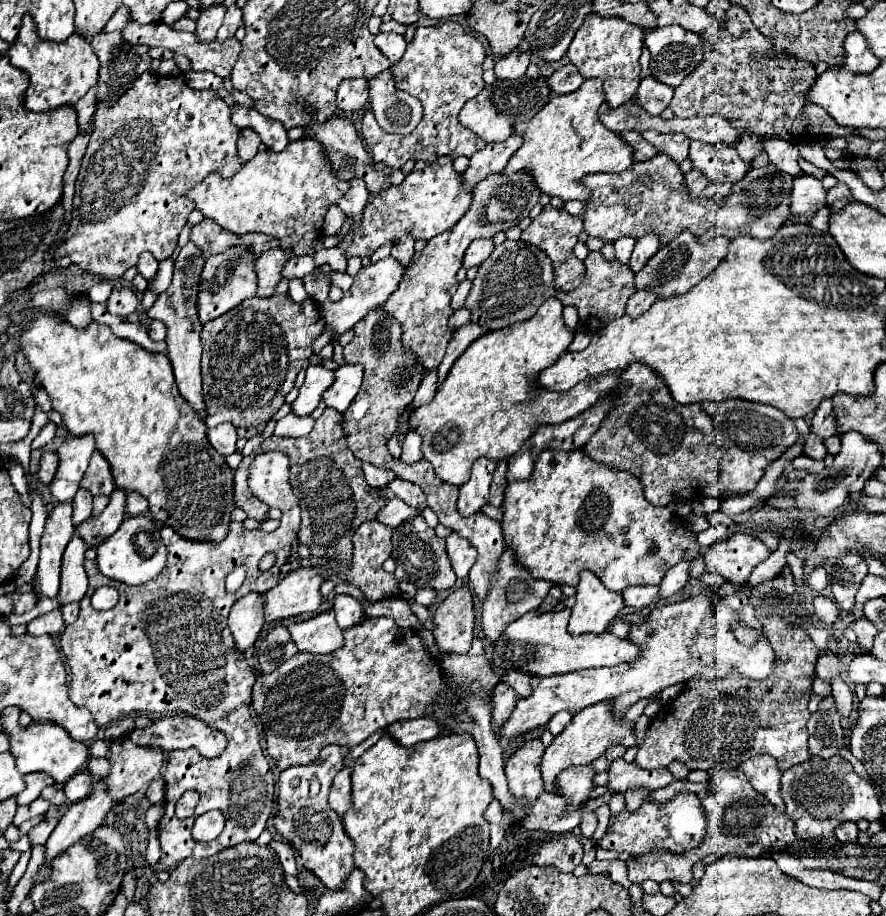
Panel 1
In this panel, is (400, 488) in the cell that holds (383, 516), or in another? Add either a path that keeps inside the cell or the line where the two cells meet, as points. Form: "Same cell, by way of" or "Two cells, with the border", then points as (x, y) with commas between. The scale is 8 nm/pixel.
Two cells, with the border (396, 496), (402, 499), (402, 501), (405, 501), (408, 505), (410, 505), (410, 507), (415, 507), (422, 510)

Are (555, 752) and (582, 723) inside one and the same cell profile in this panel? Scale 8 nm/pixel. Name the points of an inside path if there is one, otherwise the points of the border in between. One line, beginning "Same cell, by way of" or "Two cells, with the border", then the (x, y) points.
Same cell, by way of (573, 742)

